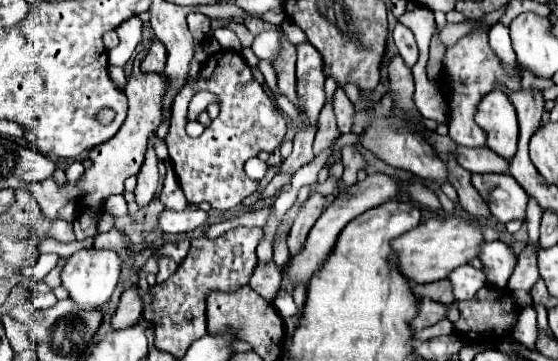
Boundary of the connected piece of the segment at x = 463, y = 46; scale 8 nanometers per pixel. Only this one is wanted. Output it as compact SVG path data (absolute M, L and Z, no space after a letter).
M472 33L472 35L462 37L454 47L446 49L442 65L444 65L442 85L444 85L448 105L450 105L450 137L458 145L486 147L486 133L472 119L476 113L476 105L486 93L490 93L494 89L496 83L502 83L512 91L520 89L520 69L516 67L512 71L512 75L506 75L502 71L500 59L490 49L486 33Z

